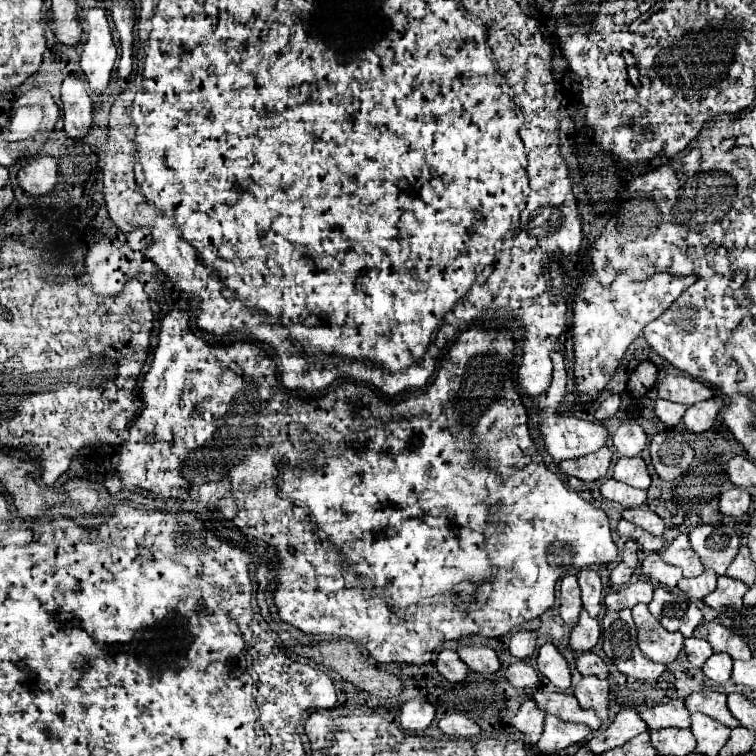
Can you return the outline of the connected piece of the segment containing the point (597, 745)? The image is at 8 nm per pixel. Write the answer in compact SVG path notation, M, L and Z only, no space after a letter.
M628 708L628 710L622 710L618 712L616 720L606 728L602 730L600 734L596 734L594 738L590 738L586 742L586 746L594 752L594 754L604 754L606 750L612 750L612 748L618 748L622 746L626 740L646 732L648 726L646 722L638 716L638 712L634 708Z

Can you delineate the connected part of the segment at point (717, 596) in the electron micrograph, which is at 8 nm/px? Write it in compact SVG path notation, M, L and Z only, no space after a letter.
M720 576L718 586L714 592L710 592L704 602L714 610L732 610L732 604L738 604L742 610L742 596L746 594L748 586L744 582L738 582L736 578Z

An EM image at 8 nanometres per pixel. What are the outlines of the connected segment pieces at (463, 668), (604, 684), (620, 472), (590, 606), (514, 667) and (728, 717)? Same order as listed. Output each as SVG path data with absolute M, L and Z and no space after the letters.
M442 650L436 660L438 672L448 680L448 682L462 682L468 676L468 666L458 658L454 650Z
M584 676L574 694L584 710L594 710L598 718L608 720L608 706L610 706L610 684L608 680L600 680L596 676Z
M640 456L620 458L614 466L614 478L628 484L628 486L632 486L632 488L648 490L648 486L650 486L648 466Z
M580 570L578 572L578 586L580 586L580 594L582 594L586 612L592 618L598 618L598 614L602 610L602 584L600 584L598 572Z
M514 662L506 668L506 678L516 688L532 688L538 684L538 674L528 662Z
M694 692L686 698L686 708L690 712L702 712L708 714L714 720L720 720L728 728L740 726L740 722L730 714L726 706L726 694L720 692Z

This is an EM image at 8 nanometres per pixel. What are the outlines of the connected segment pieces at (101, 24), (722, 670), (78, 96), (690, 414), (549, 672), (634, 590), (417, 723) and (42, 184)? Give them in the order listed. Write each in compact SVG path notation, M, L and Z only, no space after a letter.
M100 8L86 10L82 24L86 28L86 40L82 46L80 68L86 74L90 90L102 94L110 82L110 74L116 64L118 52L112 42L112 32L104 10Z
M724 652L720 654L712 654L704 666L702 666L702 672L710 678L710 680L716 680L716 682L726 682L730 680L730 670L732 670L732 658Z
M66 78L62 84L64 130L70 138L84 138L92 128L92 104L84 80Z
M714 396L710 400L688 406L688 410L684 414L686 430L690 430L690 432L706 432L706 430L710 430L714 426L716 416L718 416L722 406L724 406L724 400L720 396Z
M546 642L540 652L538 652L538 670L558 688L558 690L568 690L570 688L570 668L566 658L558 652L558 648L550 642Z
M638 580L638 582L630 582L628 586L622 586L620 590L612 592L606 596L606 610L624 610L624 608L632 608L640 602L648 604L650 598L654 594L654 586L648 580Z
M410 700L402 706L400 710L400 722L402 722L402 728L404 730L410 730L410 732L424 732L430 722L434 720L434 706L428 702L428 700Z
M40 156L18 172L18 184L28 196L36 198L50 194L54 190L56 176L58 176L56 160L48 156Z

